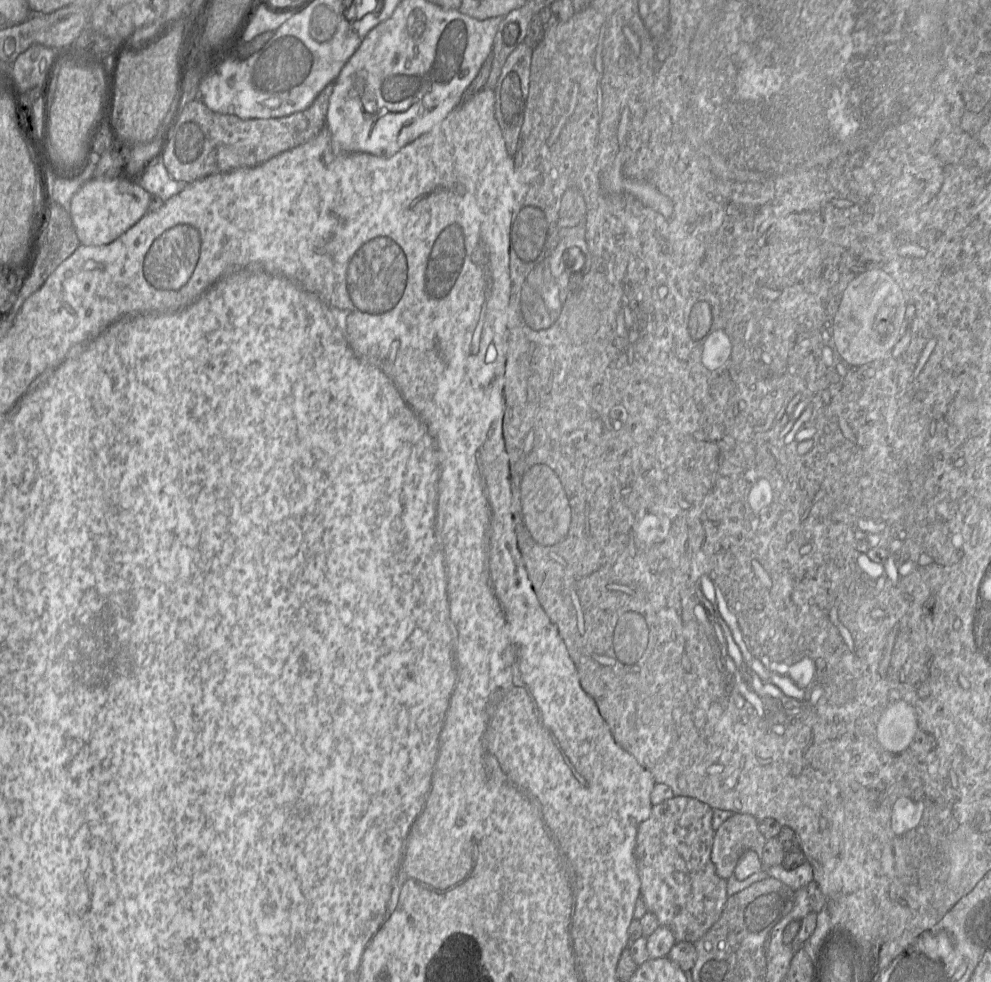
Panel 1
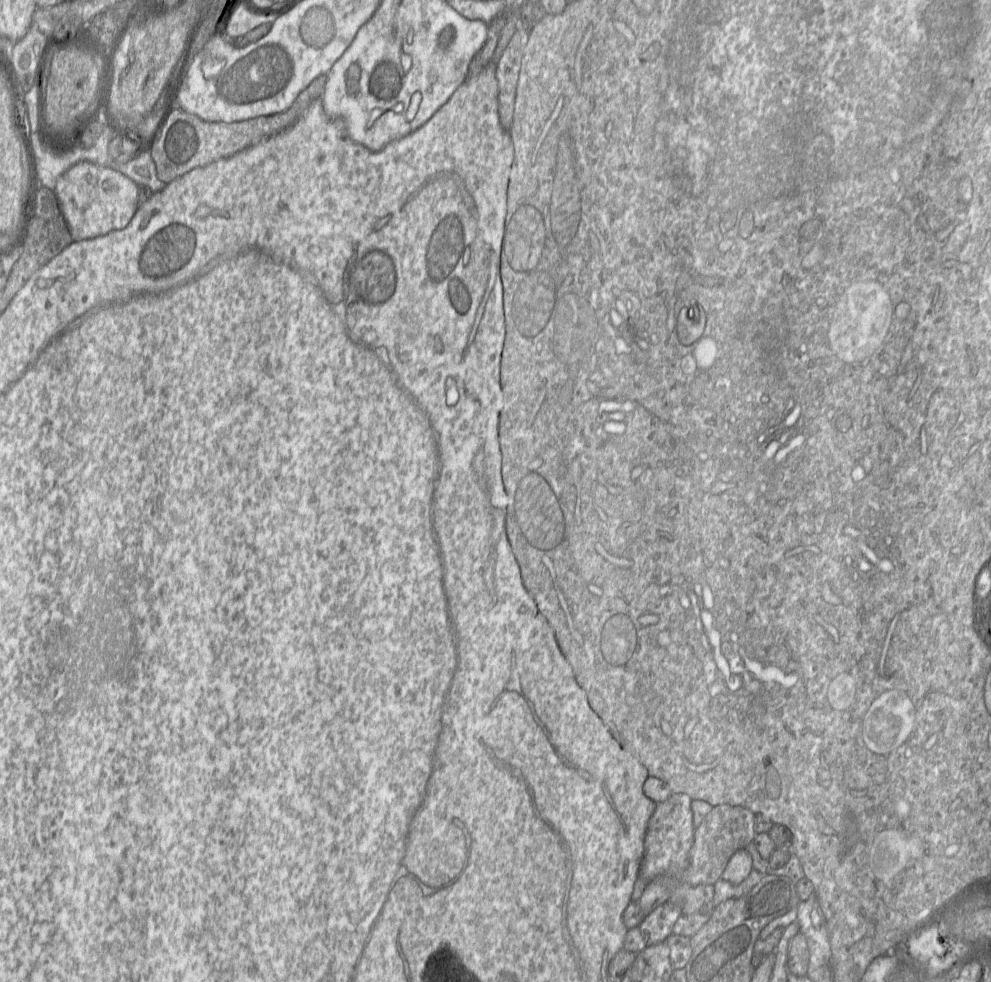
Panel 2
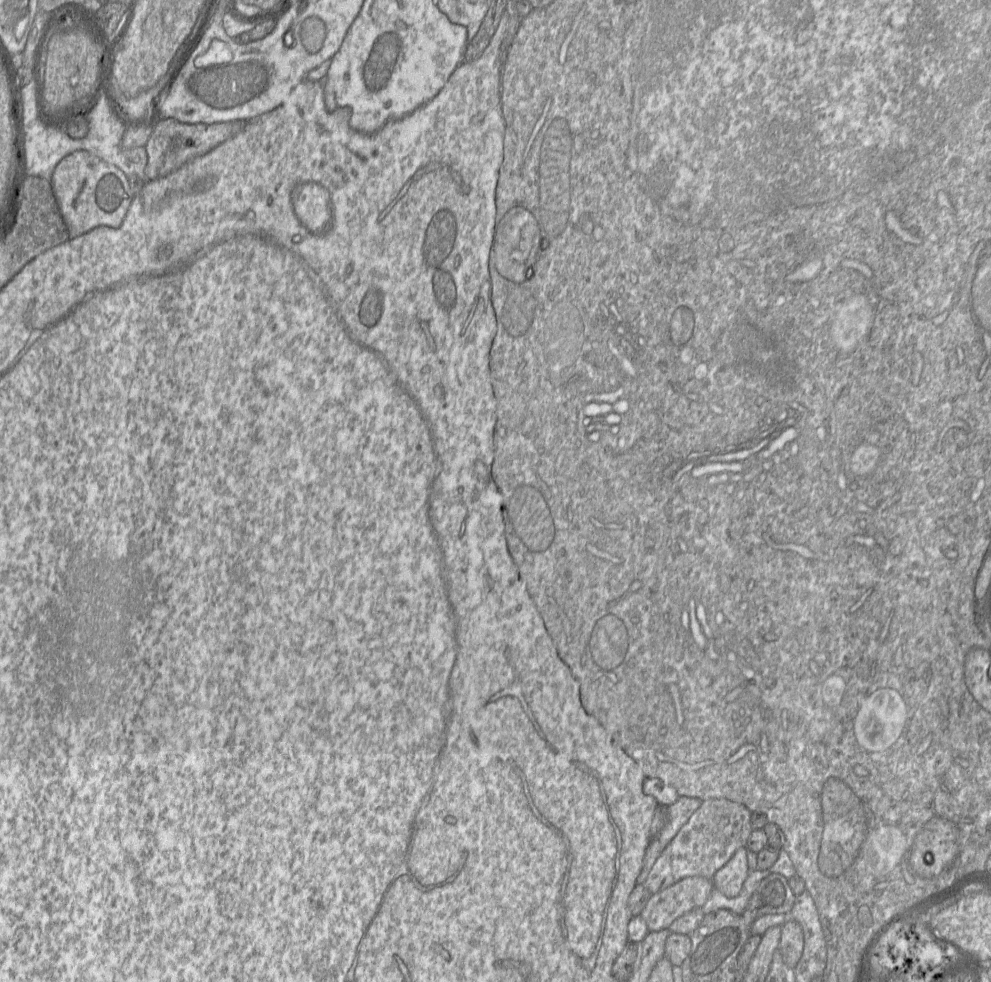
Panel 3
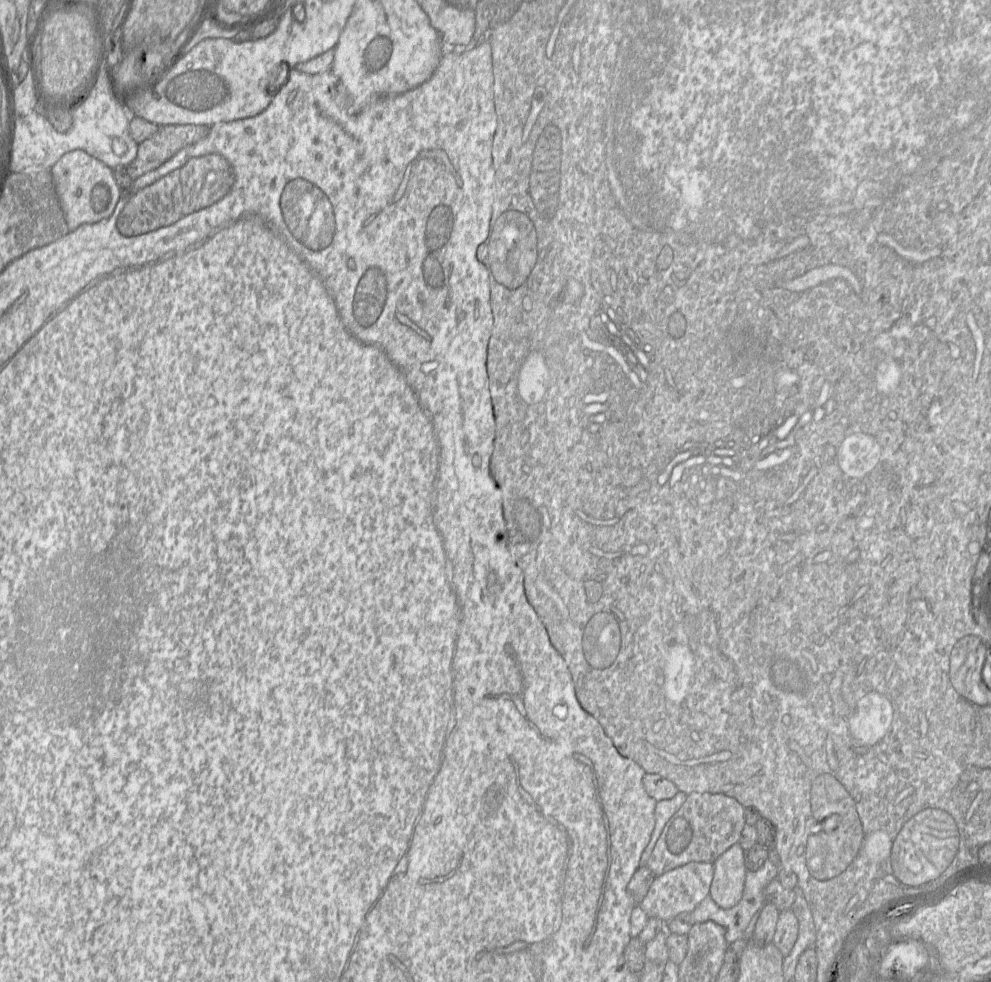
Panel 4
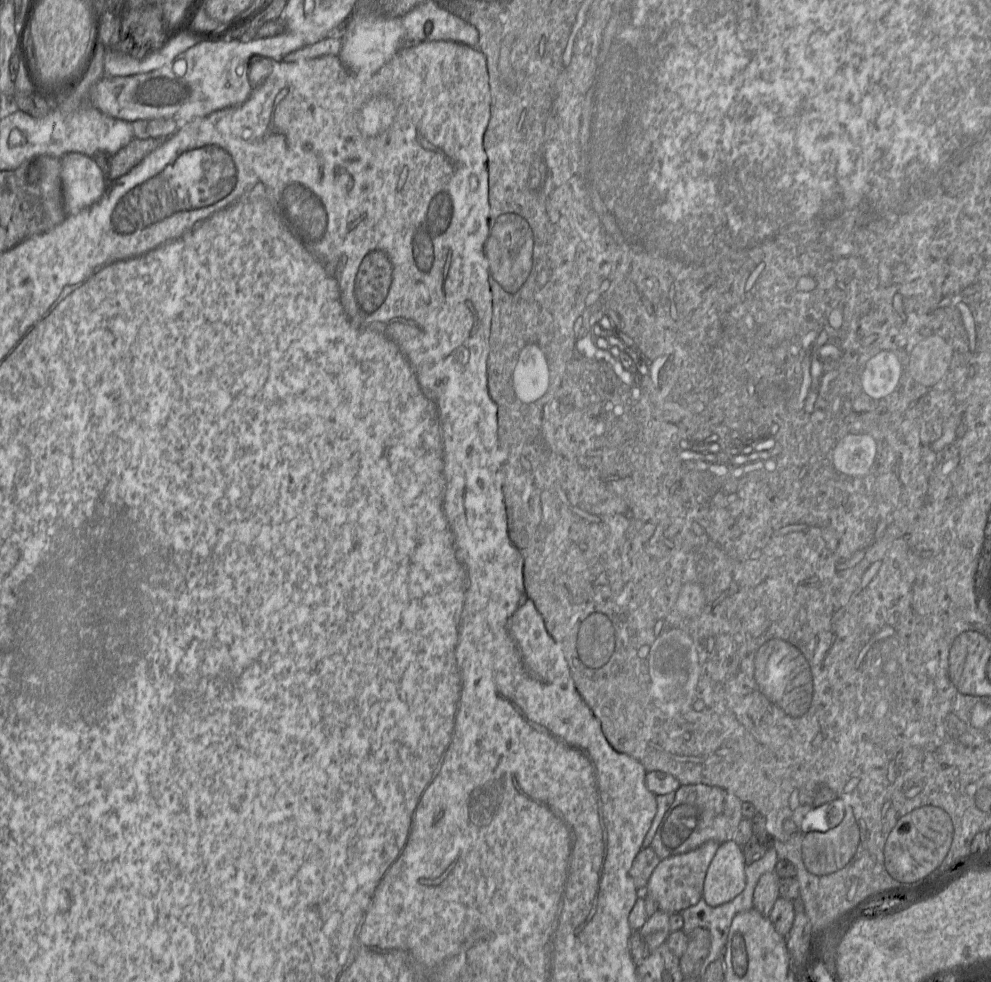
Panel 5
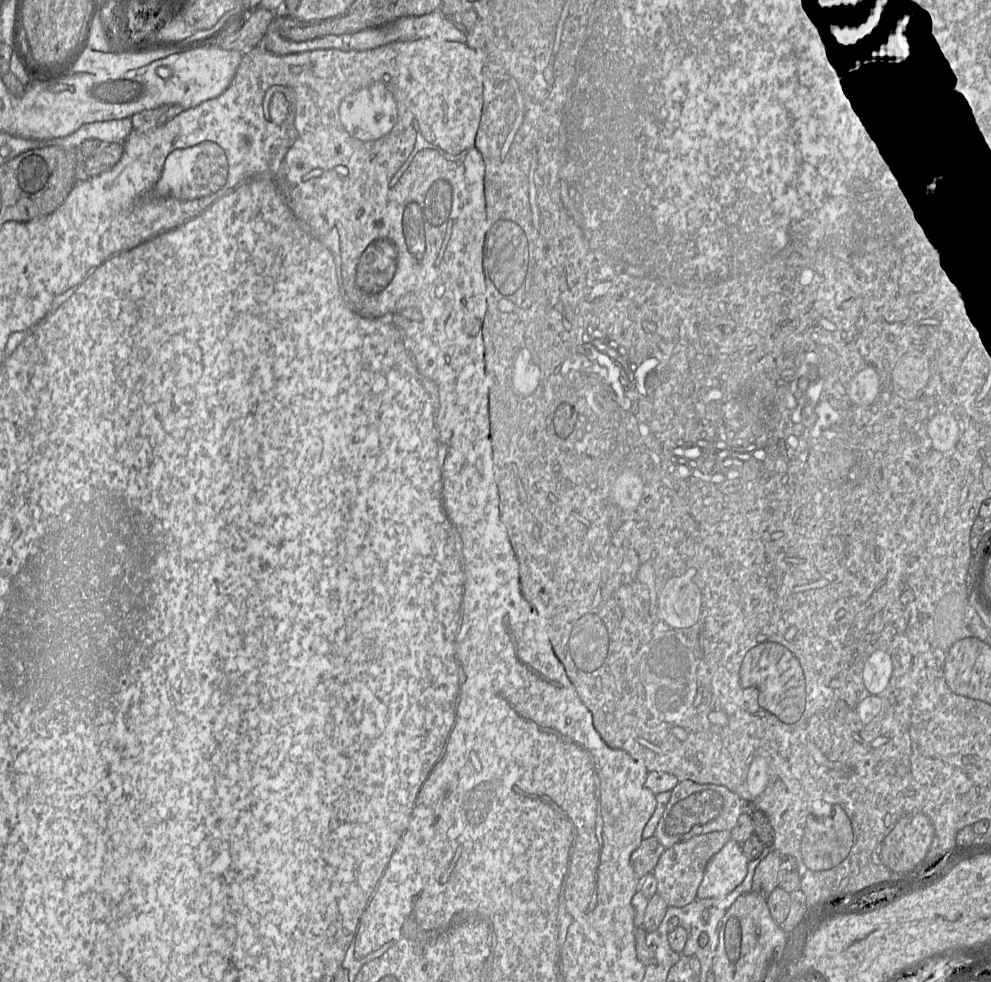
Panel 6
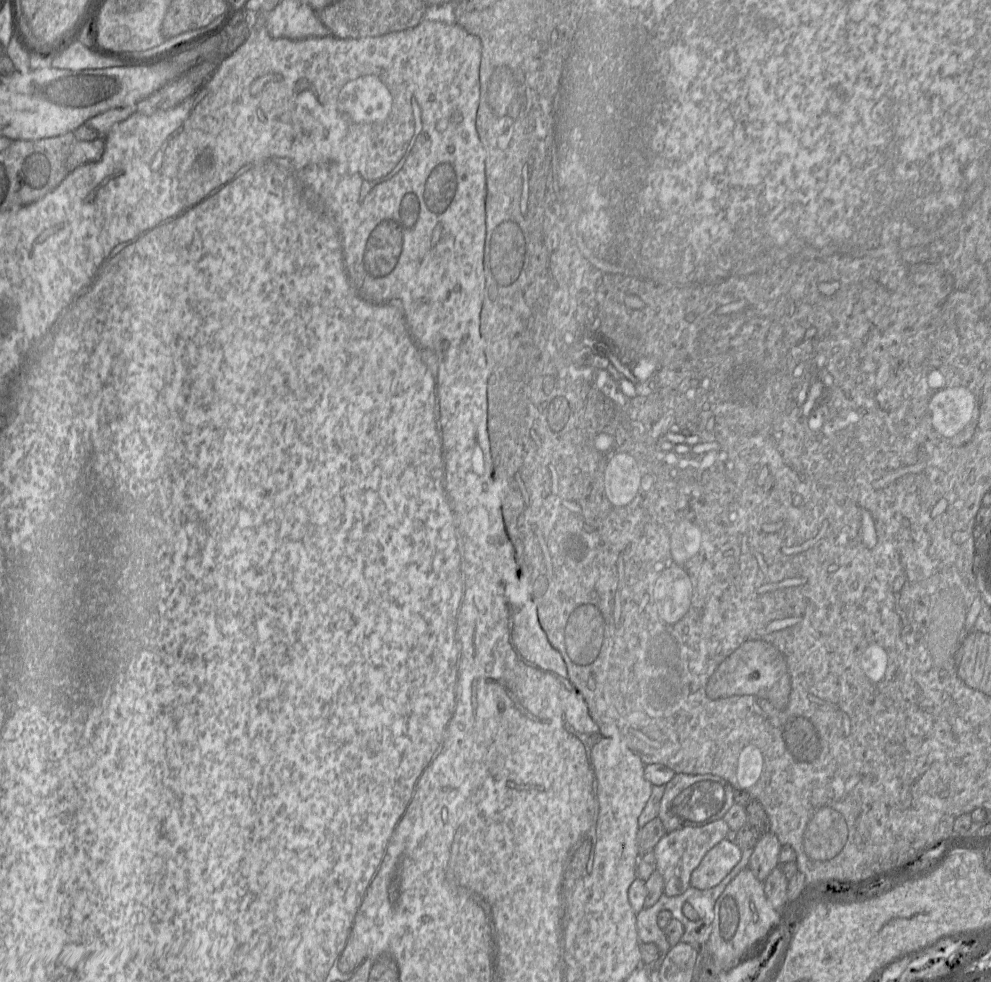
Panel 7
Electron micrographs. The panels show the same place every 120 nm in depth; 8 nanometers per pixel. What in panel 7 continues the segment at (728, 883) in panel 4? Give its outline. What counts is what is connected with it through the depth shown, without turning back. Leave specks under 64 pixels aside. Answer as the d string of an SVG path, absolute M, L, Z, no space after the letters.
M727 838L723 839L706 853L698 867L692 872L691 886L700 890L717 886L741 858L740 847Z

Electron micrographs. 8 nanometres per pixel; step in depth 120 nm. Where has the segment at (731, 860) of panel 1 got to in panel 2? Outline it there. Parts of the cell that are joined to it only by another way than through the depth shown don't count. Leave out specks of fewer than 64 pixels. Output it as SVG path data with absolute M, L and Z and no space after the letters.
M721 804L714 806L695 829L690 850L690 864L681 876L681 882L691 886L714 885L720 878L735 852L746 848L756 836L755 814L742 806Z

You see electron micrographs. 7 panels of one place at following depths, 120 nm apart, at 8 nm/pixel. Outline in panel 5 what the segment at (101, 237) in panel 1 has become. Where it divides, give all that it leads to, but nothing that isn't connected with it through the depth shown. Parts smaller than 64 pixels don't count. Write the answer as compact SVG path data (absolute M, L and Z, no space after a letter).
M77 152L61 158L61 180L68 214L77 213L98 202L109 183L92 157Z

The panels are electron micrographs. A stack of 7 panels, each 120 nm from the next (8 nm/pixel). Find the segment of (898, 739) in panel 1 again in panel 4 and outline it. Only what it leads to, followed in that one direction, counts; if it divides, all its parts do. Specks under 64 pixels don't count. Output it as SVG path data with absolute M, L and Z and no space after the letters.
M872 692L858 702L849 720L849 730L862 744L874 745L886 735L892 720L893 706L890 699Z

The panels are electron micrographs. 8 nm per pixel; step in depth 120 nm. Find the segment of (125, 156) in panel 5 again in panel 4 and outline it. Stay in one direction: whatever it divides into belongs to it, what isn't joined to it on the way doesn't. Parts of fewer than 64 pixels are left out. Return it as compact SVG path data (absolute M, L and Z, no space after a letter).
M166 125L150 138L138 144L135 160L127 167L127 173L134 181L143 174L152 171L182 148L205 138L210 131L207 125Z

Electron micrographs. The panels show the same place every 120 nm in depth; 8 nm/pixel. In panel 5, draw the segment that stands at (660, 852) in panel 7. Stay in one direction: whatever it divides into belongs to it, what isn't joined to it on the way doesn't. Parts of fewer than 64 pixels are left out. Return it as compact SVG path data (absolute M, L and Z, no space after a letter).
M710 840L694 850L673 855L661 860L658 866L655 868L647 887L644 891L640 892L642 895L650 895L652 898L654 898L658 902L660 910L668 913L669 915L680 913L683 910L696 905L703 898L703 889L707 870L720 844L722 843Z

